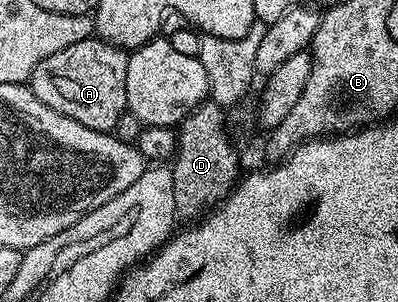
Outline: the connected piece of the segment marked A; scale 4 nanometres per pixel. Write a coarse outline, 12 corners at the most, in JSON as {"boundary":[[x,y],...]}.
{"boundary":[[100,37],[43,57],[27,86],[55,113],[112,132],[126,58]]}

